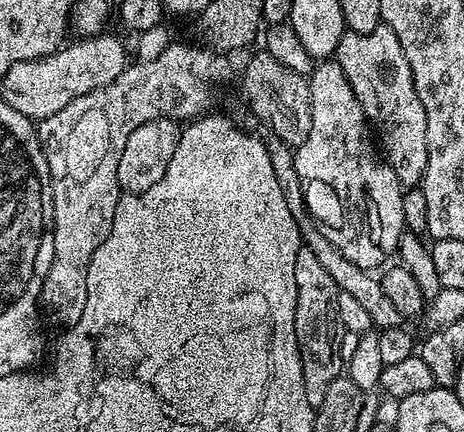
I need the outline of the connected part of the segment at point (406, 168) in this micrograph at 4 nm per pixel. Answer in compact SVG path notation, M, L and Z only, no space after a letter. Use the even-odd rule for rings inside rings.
M380 25L371 33L353 33L344 31L337 45L333 59L344 71L351 89L357 97L364 115L374 131L382 156L396 174L397 181L403 189L420 186L427 168L427 130L425 129L425 109L413 85L412 70L405 58L404 50L393 29Z

